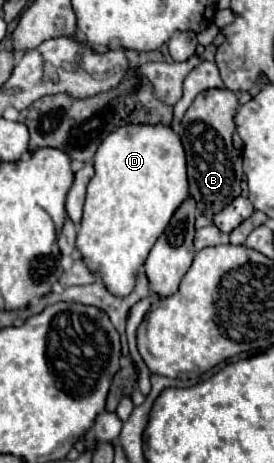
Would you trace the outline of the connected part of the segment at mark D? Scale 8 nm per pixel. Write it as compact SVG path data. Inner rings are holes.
M125 124L101 142L93 166L95 176L87 186L77 248L109 292L127 296L151 246L173 212L189 198L185 150L171 126Z

